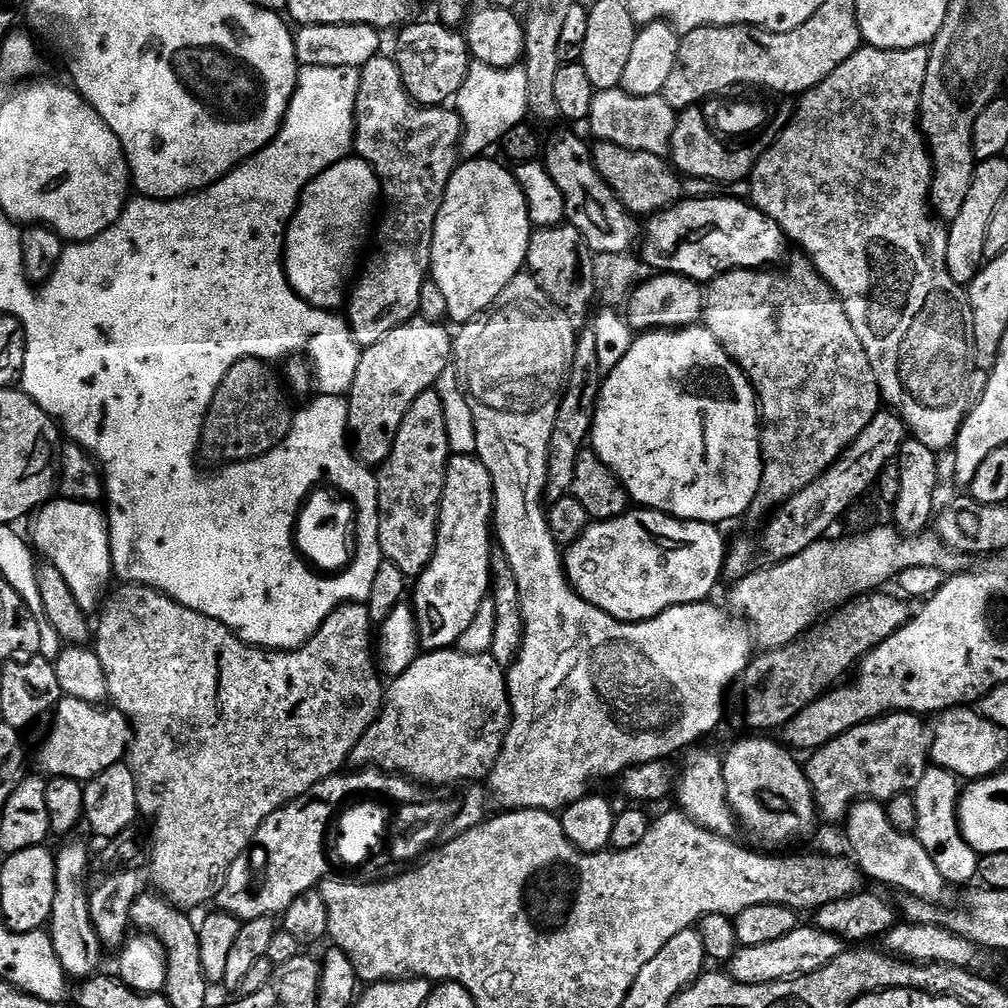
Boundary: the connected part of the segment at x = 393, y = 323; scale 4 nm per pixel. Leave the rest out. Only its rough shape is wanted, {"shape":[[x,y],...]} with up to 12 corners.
{"shape":[[360,69],[384,217],[346,301],[361,349],[419,313],[464,123]]}

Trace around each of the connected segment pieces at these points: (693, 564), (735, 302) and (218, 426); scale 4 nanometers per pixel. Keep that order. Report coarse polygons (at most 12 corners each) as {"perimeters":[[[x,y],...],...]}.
{"perimeters":[[[629,510],[567,545],[590,606],[637,624],[721,583],[714,524]],[[803,255],[703,289],[746,374],[751,515],[814,482],[881,411],[844,306]],[[239,360],[200,428],[209,465],[264,456],[294,408],[266,360]]]}

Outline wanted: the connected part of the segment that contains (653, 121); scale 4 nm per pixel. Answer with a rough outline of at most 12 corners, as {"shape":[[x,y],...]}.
{"shape":[[595,93],[597,141],[667,157],[677,109],[663,95]]}

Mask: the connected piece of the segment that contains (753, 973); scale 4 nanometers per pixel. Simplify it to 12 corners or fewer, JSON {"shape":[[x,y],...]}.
{"shape":[[797,926],[737,947],[726,972],[740,984],[805,976],[833,960],[836,936]]}

